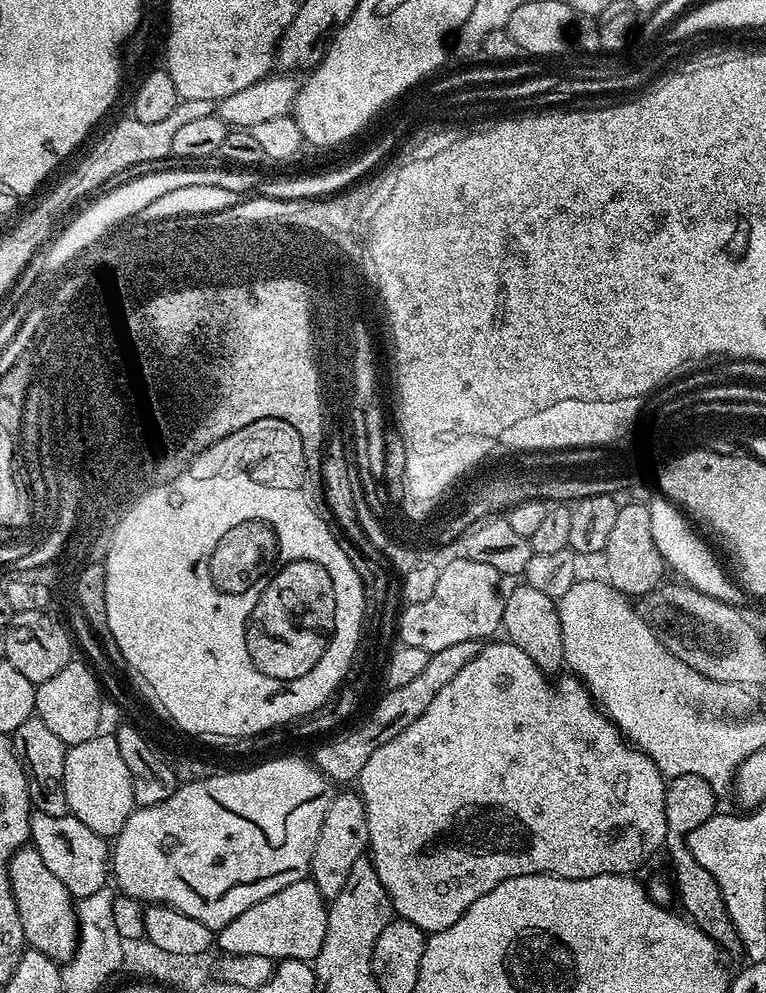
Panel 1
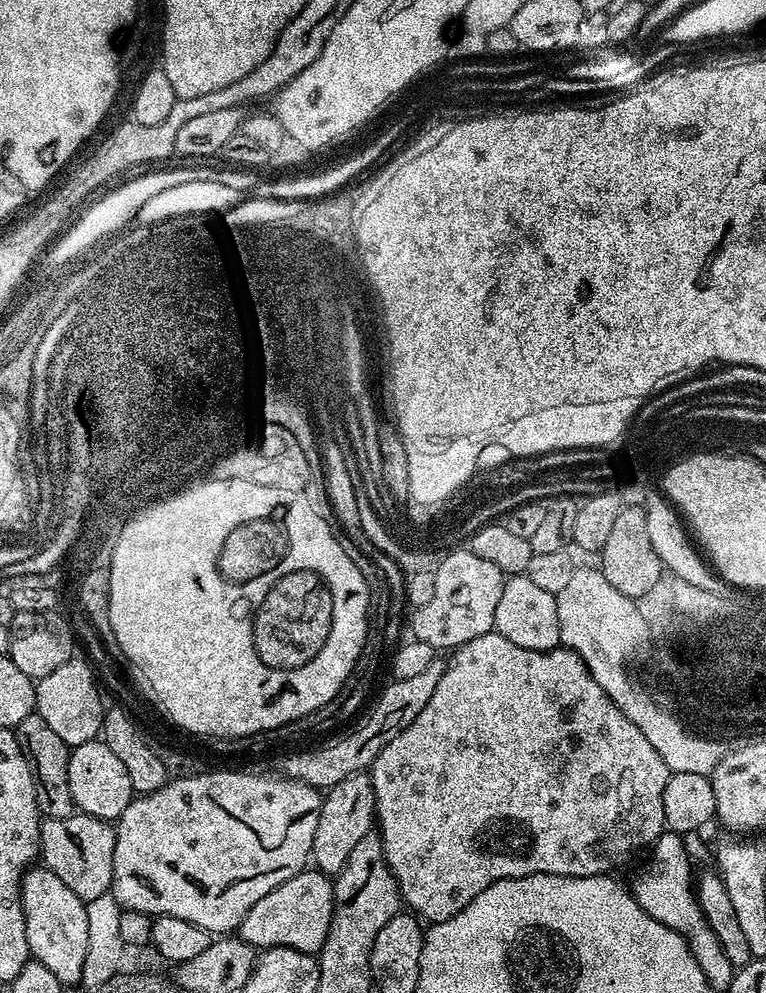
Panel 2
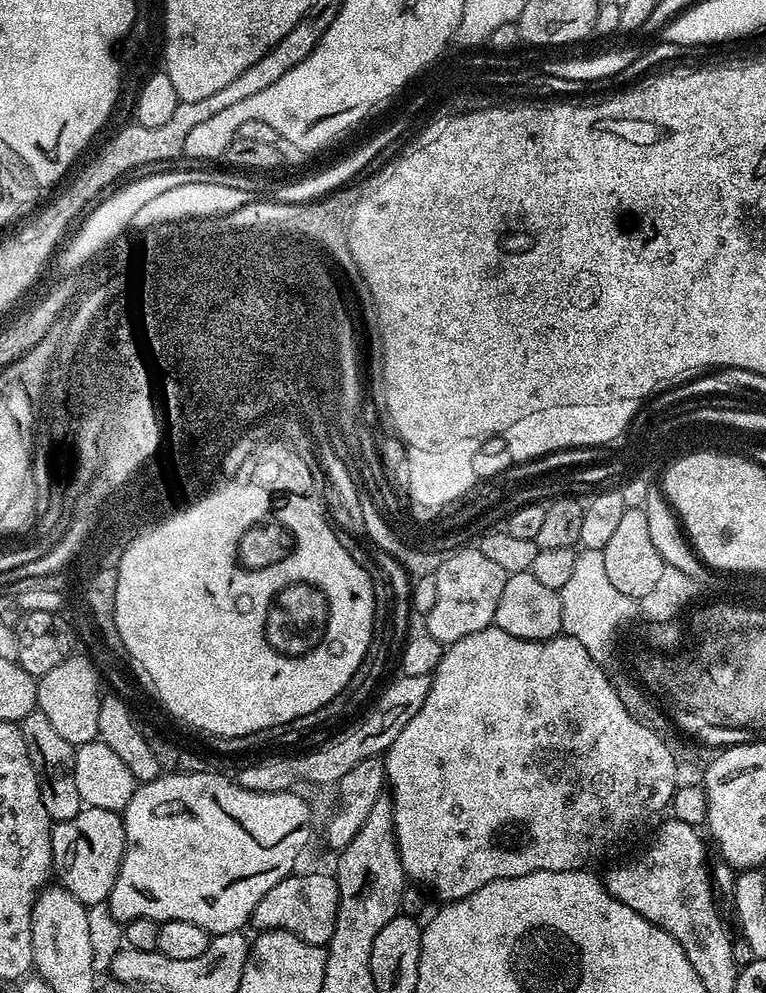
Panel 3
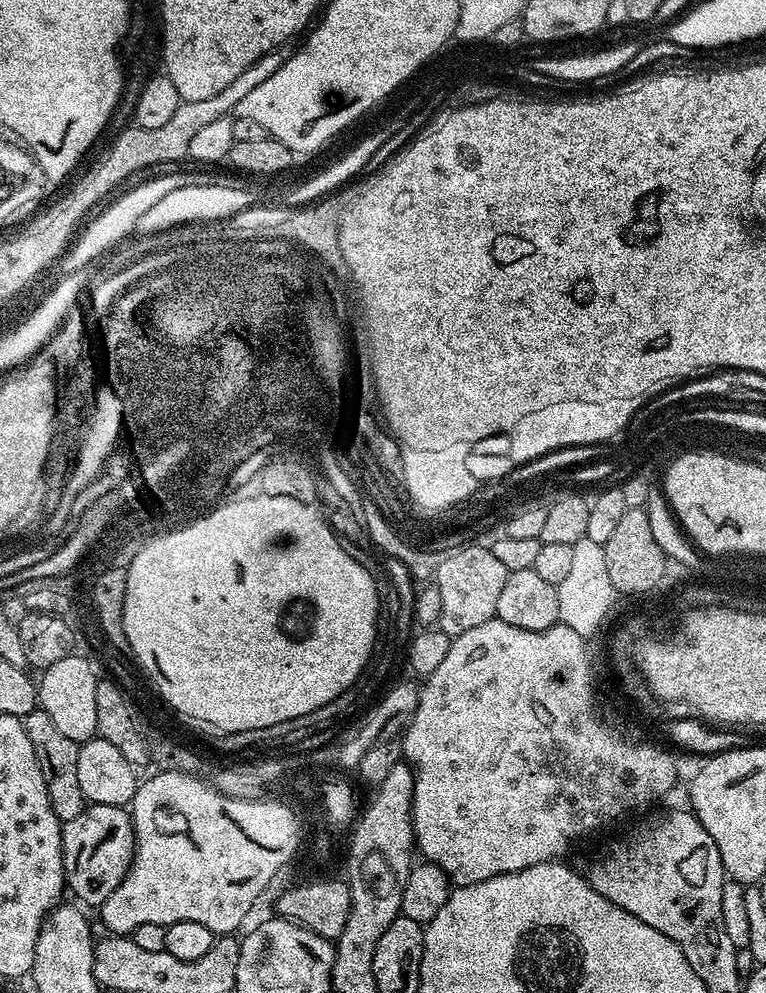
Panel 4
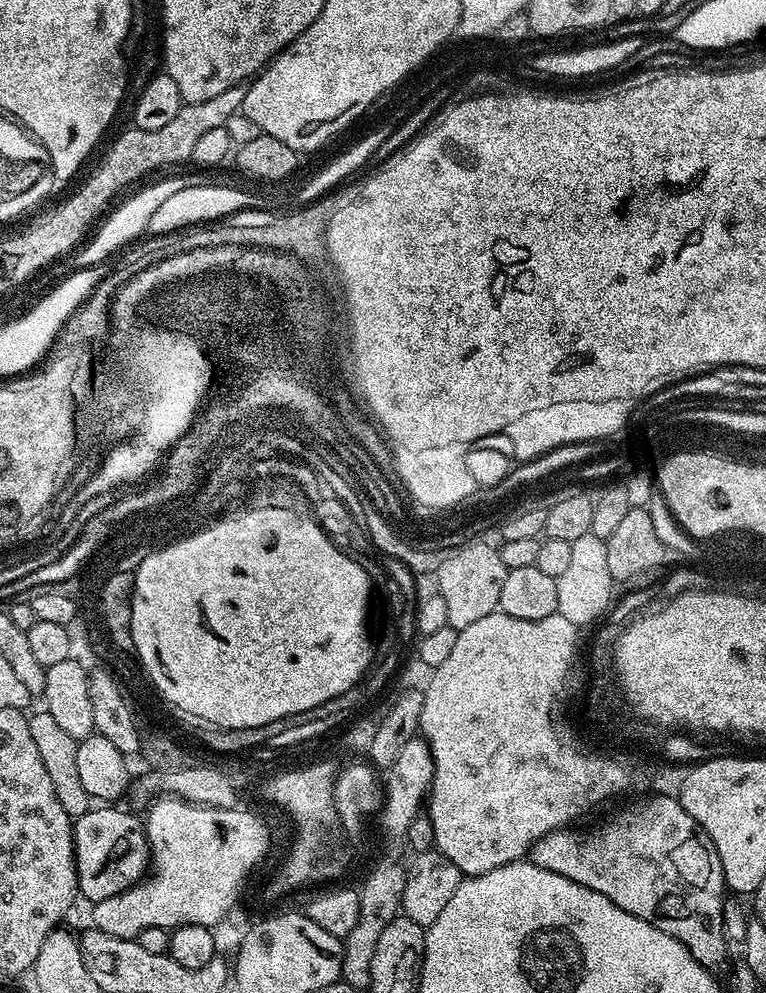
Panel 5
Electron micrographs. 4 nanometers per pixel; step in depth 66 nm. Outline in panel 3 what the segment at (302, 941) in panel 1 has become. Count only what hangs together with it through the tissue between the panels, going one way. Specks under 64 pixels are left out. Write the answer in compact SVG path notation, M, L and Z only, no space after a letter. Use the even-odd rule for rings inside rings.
M308 872L305 876L299 876L299 874L293 874L287 876L282 882L278 882L278 886L274 886L274 890L266 890L266 894L262 898L262 902L258 902L258 906L252 912L252 919L250 921L251 927L256 927L256 930L267 930L270 928L285 928L287 932L292 932L298 938L302 938L306 942L311 944L318 944L326 946L330 942L330 938L334 934L334 922L338 918L338 886L336 885L335 875L329 874L328 876L324 872Z

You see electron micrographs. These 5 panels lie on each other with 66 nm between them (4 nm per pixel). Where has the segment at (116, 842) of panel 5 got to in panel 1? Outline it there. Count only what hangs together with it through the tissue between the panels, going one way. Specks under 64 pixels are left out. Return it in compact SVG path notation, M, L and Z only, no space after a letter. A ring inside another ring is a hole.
M33 811L31 817L31 847L36 848L38 854L42 854L42 858L46 862L46 867L62 881L62 886L66 886L66 890L72 897L81 898L90 895L100 887L109 883L110 844L105 837L94 834L94 830L90 830L90 826L86 826L86 822L78 822L78 818L71 814L67 816L51 816L50 814Z

